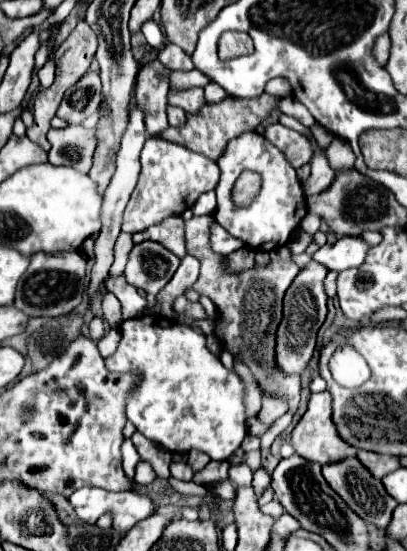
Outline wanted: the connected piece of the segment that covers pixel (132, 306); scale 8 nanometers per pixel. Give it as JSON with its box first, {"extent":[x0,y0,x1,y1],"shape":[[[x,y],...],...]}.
{"extent":[107,276,147,320],"shape":[[[123,276],[119,278],[109,278],[107,280],[107,290],[113,292],[117,296],[117,300],[121,302],[121,314],[123,320],[131,320],[131,318],[139,318],[143,308],[147,306],[147,300],[139,294],[139,290],[135,286],[129,286],[125,282]]]}

